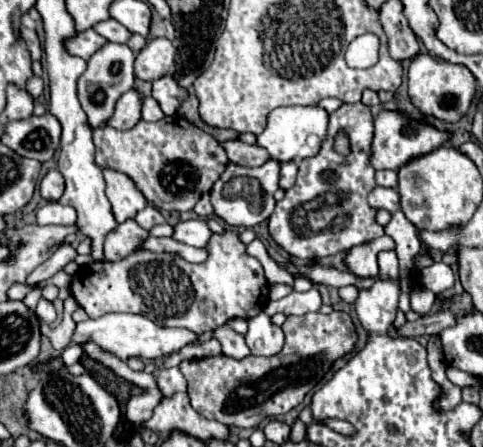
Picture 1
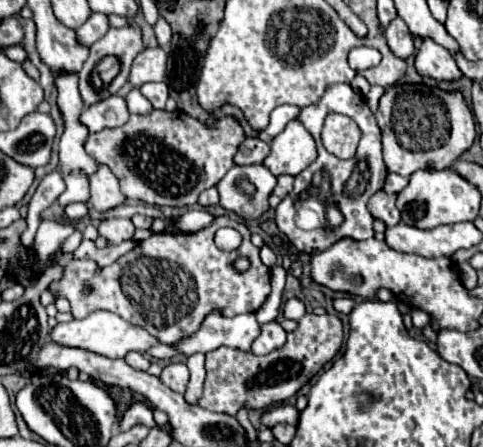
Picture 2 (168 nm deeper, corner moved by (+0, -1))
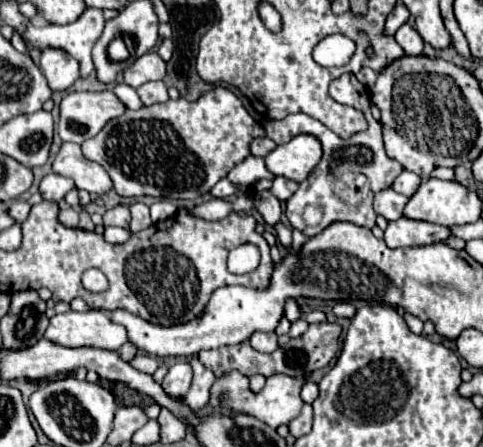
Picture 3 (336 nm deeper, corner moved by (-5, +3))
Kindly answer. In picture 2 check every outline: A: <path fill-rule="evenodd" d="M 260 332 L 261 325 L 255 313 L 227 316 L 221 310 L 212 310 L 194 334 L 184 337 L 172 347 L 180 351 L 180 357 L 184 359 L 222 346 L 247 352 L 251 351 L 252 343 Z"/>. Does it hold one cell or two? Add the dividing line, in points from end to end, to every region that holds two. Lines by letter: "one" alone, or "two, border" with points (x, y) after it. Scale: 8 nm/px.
A: one

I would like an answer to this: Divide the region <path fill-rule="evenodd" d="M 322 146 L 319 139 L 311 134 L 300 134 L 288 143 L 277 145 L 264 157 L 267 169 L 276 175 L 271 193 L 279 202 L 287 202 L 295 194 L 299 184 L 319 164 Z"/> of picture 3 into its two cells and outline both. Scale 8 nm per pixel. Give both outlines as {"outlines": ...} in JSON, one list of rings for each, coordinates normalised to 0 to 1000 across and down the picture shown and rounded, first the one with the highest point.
{"outlines":[[[[621,300],[596,320],[573,324],[547,351],[553,378],[571,394],[594,396],[625,409],[660,367],[667,327],[660,311],[644,300]]],[[[571,394],[569,403],[563,405],[565,414],[559,421],[561,432],[578,445],[578,452],[594,452],[594,445],[600,445],[605,436],[611,434],[615,421],[619,421],[621,409],[594,400],[594,396]]]]}

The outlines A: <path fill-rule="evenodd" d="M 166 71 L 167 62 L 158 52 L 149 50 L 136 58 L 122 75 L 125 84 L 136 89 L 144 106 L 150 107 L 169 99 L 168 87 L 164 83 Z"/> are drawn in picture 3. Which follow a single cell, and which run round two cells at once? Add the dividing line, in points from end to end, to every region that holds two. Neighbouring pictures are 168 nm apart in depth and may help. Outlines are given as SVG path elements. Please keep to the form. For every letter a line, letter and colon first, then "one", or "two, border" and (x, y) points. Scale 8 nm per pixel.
A: two, border (163, 80), (149, 80), (136, 89)

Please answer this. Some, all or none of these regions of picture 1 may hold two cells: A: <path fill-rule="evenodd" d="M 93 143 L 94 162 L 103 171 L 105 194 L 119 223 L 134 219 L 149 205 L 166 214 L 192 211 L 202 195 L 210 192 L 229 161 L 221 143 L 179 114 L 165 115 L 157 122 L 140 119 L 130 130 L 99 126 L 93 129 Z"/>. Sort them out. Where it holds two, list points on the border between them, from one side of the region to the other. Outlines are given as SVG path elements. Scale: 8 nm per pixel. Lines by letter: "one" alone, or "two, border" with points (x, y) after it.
A: two, border (102, 170), (109, 168), (125, 173), (149, 204)

